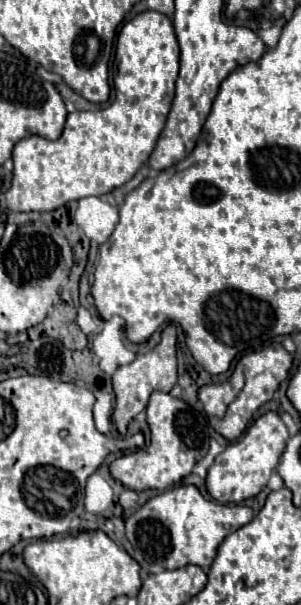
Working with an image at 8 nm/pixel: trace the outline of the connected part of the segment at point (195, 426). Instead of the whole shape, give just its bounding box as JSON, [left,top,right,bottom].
[111,391,209,491]

